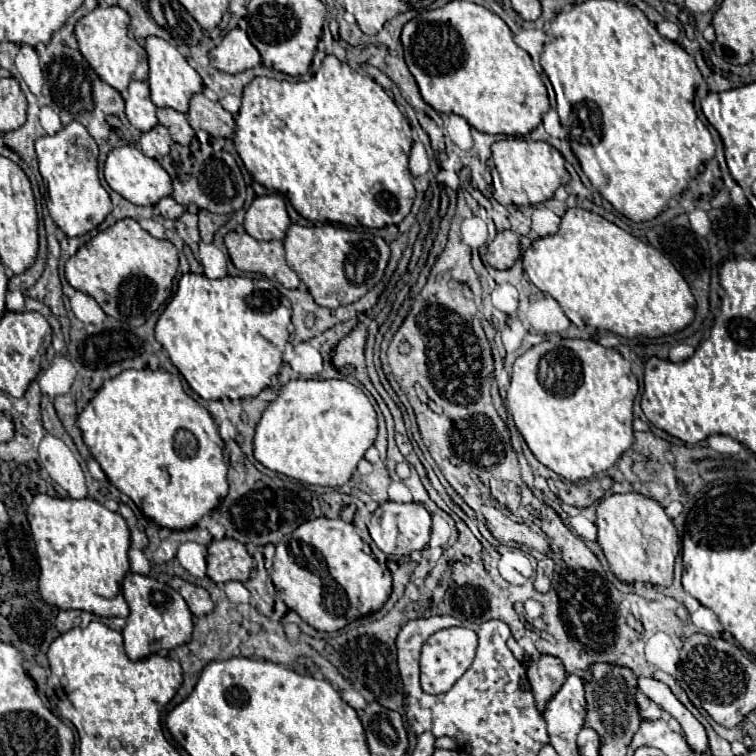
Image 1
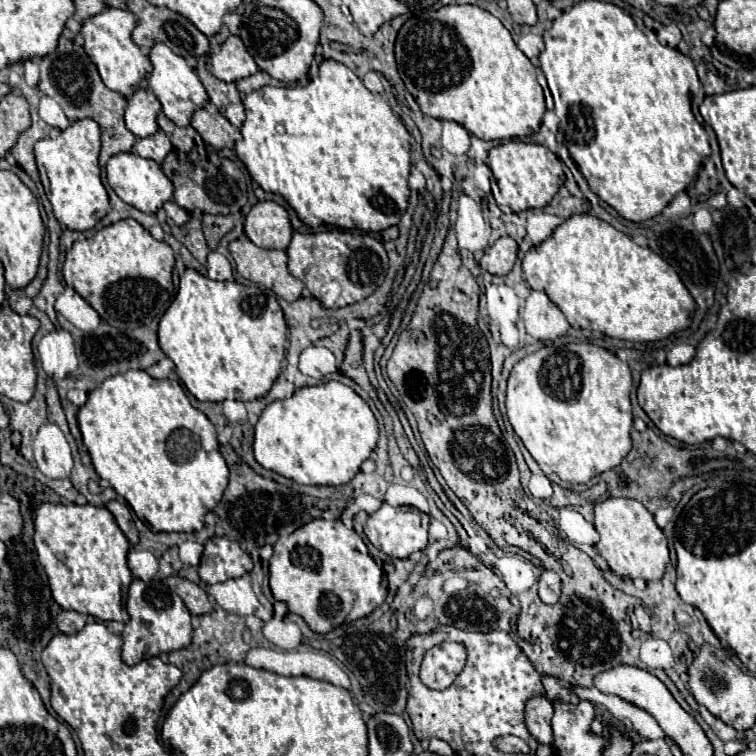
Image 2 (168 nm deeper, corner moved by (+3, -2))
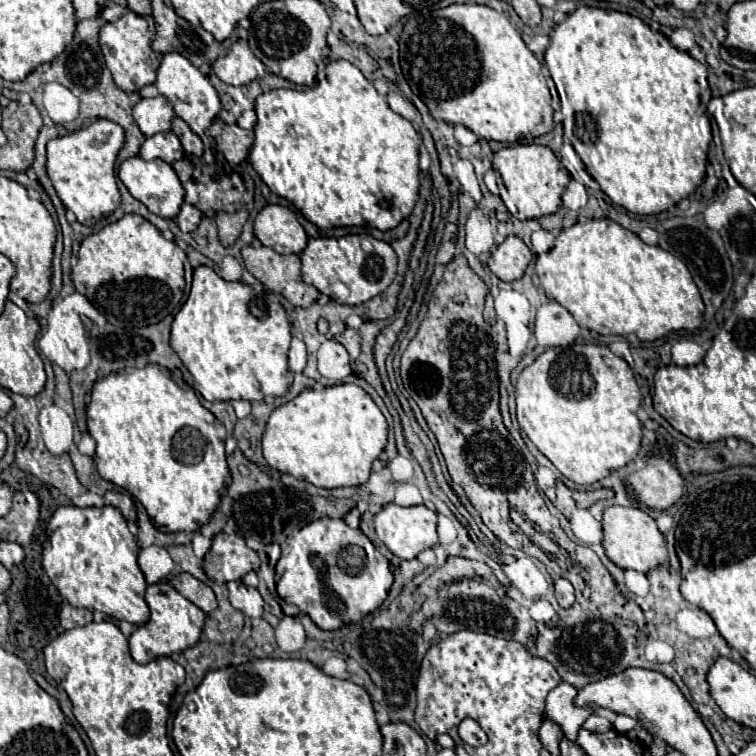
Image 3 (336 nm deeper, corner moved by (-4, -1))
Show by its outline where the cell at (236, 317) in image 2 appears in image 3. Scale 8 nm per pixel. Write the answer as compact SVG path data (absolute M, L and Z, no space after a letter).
M201 265L193 271L191 293L171 325L171 347L207 401L261 401L267 395L285 395L289 343L291 323L279 301L241 281L225 281L211 267Z

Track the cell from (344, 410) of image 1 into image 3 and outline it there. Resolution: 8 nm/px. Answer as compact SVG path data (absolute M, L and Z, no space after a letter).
M357 385L305 389L293 401L273 409L263 433L265 461L315 487L357 487L369 479L371 463L387 443L387 421L375 401Z

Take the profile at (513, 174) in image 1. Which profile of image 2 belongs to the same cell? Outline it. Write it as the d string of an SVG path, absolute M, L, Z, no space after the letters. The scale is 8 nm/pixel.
M518 140L494 146L486 164L492 171L491 191L503 213L519 213L528 208L544 208L564 184L562 162L546 146L524 144Z

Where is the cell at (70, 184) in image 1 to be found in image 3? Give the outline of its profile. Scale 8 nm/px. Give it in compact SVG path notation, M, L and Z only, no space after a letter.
M97 119L89 127L51 139L46 145L47 175L65 209L73 211L77 221L87 227L97 219L111 215L121 203L115 179L115 159L123 141L125 133L119 125L109 119Z

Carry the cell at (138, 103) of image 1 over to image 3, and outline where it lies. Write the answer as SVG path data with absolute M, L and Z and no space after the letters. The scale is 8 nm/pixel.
M157 95L153 99L141 99L133 109L133 117L135 117L139 129L147 137L169 131L173 115L175 115L173 107L163 95Z

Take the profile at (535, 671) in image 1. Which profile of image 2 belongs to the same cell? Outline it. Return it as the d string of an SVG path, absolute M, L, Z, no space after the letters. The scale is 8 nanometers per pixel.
M544 696L532 698L526 704L526 726L528 726L530 734L540 744L546 744L546 746L552 746L552 726L550 726L552 714L554 714L552 702Z

